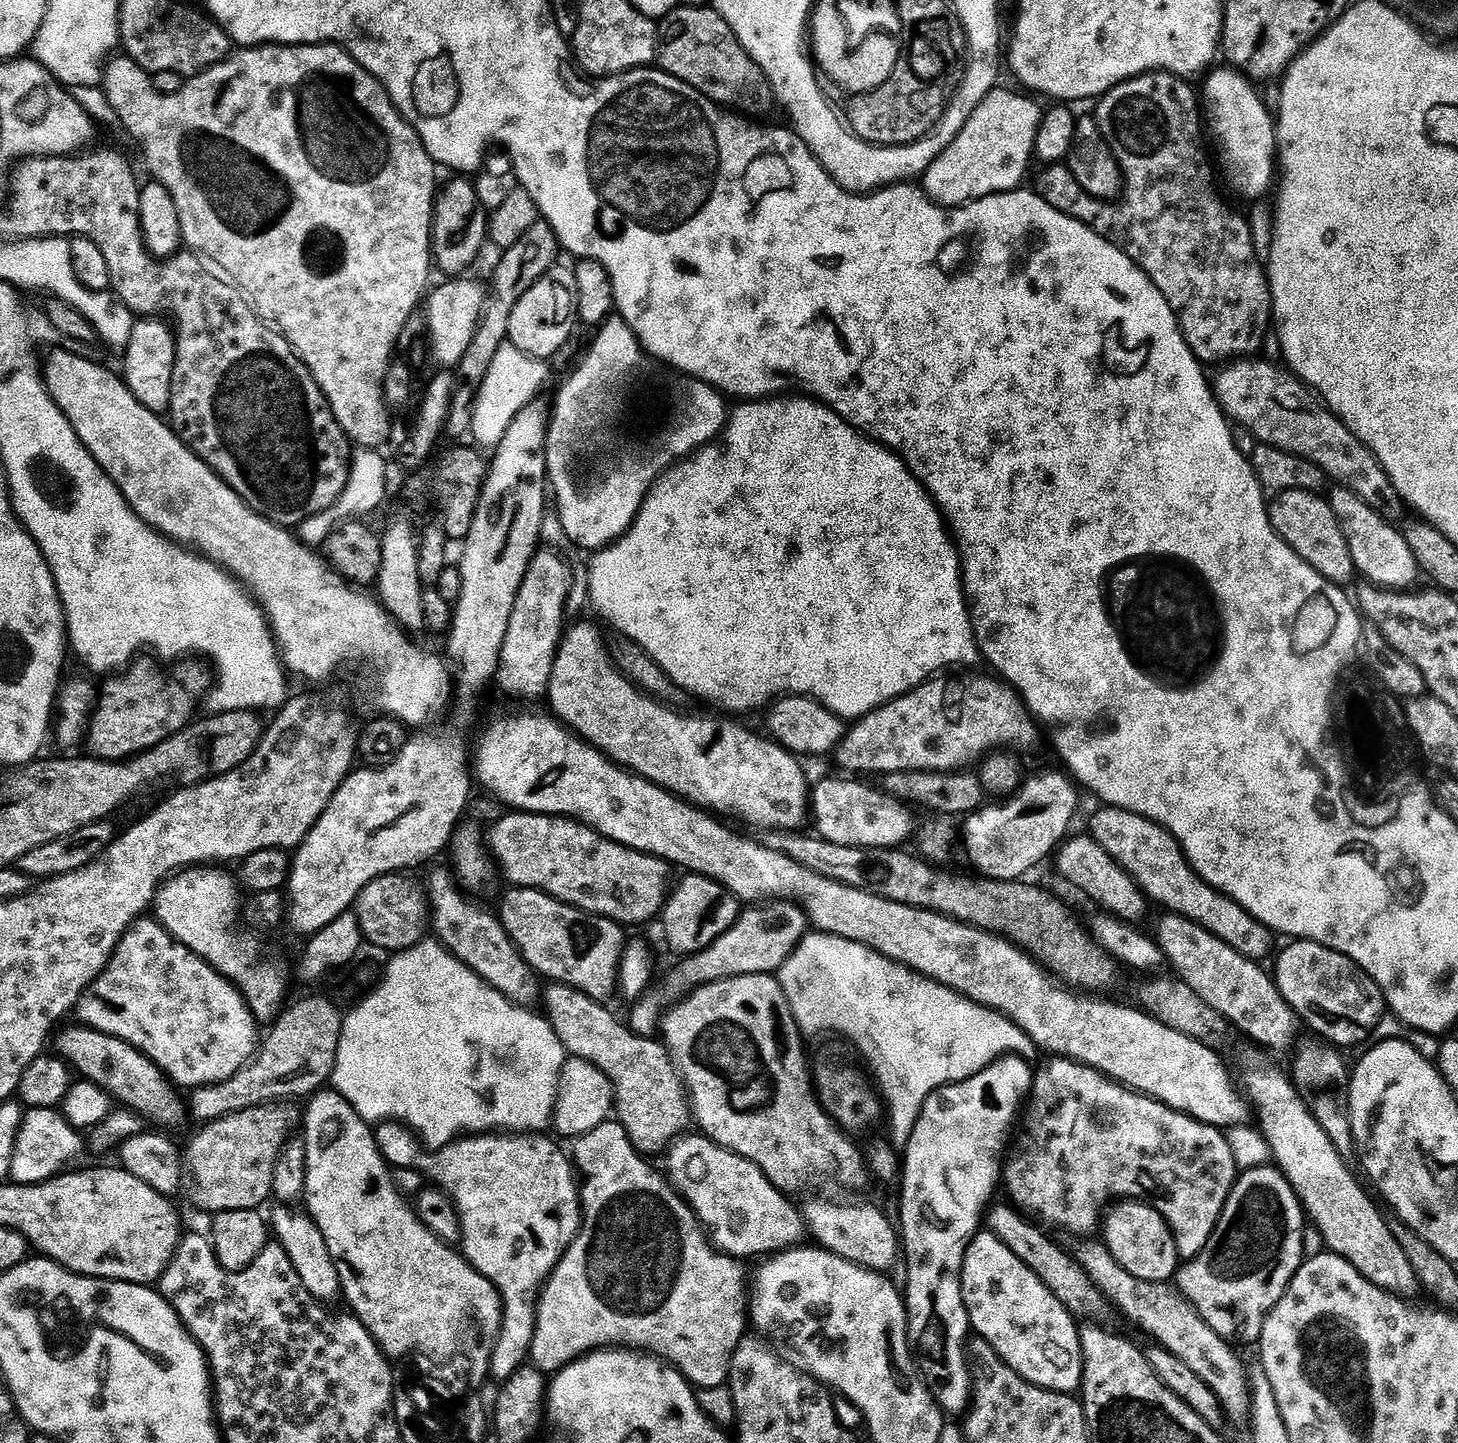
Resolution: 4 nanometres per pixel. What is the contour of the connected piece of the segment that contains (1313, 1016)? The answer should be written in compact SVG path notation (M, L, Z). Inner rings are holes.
M1293 939L1289 944L1280 957L1275 957L1274 979L1282 998L1307 1027L1309 1024L1318 1035L1325 1036L1329 1045L1344 1049L1362 1043L1379 1026L1384 1012L1386 1016L1380 987L1350 958L1318 942Z

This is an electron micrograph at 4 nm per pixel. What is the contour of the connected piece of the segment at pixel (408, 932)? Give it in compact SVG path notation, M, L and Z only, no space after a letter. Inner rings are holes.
M393 874L374 878L358 894L354 911L365 941L395 954L425 939L430 928L430 901L423 883L411 880L408 874Z

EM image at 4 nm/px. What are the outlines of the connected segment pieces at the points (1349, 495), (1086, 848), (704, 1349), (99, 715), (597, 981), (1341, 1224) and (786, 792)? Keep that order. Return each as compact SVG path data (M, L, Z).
M1339 486L1327 493L1328 505L1334 510L1338 522L1342 526L1342 534L1346 534L1346 542L1350 546L1350 554L1356 563L1356 571L1367 583L1378 584L1382 588L1408 590L1418 577L1418 569L1414 562L1414 554L1410 554L1410 546L1406 542L1403 531L1395 523L1383 520L1358 494Z
M1073 835L1065 839L1055 853L1054 861L1056 860L1056 868L1060 871L1061 878L1066 883L1073 884L1086 899L1093 900L1107 915L1115 916L1125 924L1140 922L1150 907L1148 897L1133 876L1121 864L1114 862L1114 858L1106 854L1106 850L1102 850L1097 840L1092 839L1091 835L1083 835L1076 837Z
M609 1122L590 1130L585 1136L575 1141L576 1160L574 1156L574 1168L582 1177L582 1183L578 1188L580 1198L580 1229L578 1234L564 1249L564 1257L556 1264L552 1275L548 1277L538 1301L536 1309L536 1329L534 1330L534 1342L532 1343L531 1363L541 1373L555 1374L566 1365L574 1363L581 1356L593 1351L604 1350L609 1346L615 1346L620 1350L635 1350L645 1354L651 1354L657 1358L663 1358L671 1364L676 1371L684 1375L684 1379L697 1389L713 1388L725 1383L732 1366L732 1356L736 1348L746 1335L746 1329L750 1324L750 1276L744 1273L744 1268L735 1256L726 1256L710 1243L705 1229L696 1218L692 1207L687 1204L684 1197L672 1187L671 1183L663 1175L660 1176L651 1168L649 1161L630 1142L626 1130L618 1122Z
M181 659L173 663L176 665L169 672L163 672L148 660L139 660L127 670L109 675L105 679L109 680L100 688L100 694L98 690L86 724L86 744L88 740L88 748L92 751L89 753L95 759L123 762L166 742L166 738L193 723L192 711L203 698L204 691L205 696L209 691L208 672L199 664L199 659Z
M512 886L507 890L509 892L504 896L504 909L498 912L498 919L530 967L545 981L570 986L592 1000L607 1001L607 996L612 991L615 993L618 988L620 960L623 958L626 943L625 929L605 916L590 916L587 912L572 908L536 888Z
M1260 1072L1257 1076L1249 1078L1246 1096L1254 1105L1255 1113L1257 1110L1260 1114L1258 1127L1263 1132L1266 1142L1270 1142L1275 1167L1279 1168L1281 1174L1288 1179L1297 1198L1300 1199L1307 1219L1322 1234L1325 1249L1335 1256L1346 1258L1346 1262L1350 1262L1350 1266L1354 1266L1354 1270L1358 1270L1358 1274L1362 1274L1370 1282L1374 1282L1374 1286L1392 1292L1401 1298L1412 1298L1412 1295L1418 1292L1414 1269L1410 1266L1405 1251L1398 1246L1397 1239L1390 1234L1385 1213L1380 1213L1376 1209L1377 1201L1375 1199L1372 1201L1364 1193L1363 1186L1356 1181L1357 1173L1348 1170L1346 1164L1342 1162L1342 1158L1338 1158L1338 1150L1334 1150L1334 1142L1330 1142L1330 1138L1326 1138L1322 1126L1318 1126L1318 1122L1314 1122L1310 1110L1302 1102L1300 1095L1296 1093L1296 1087L1292 1085L1291 1079L1285 1073L1283 1076L1280 1072Z
M576 624L571 628L572 625L563 633L557 647L546 693L555 719L621 768L643 776L651 784L657 784L697 808L721 817L733 816L752 828L769 828L772 834L792 834L803 829L800 827L804 819L807 821L810 816L810 780L808 784L797 757L775 740L763 735L755 736L740 724L680 716L684 714L653 700L651 696L645 696L613 666L605 643L603 646L600 642L600 632L594 625Z

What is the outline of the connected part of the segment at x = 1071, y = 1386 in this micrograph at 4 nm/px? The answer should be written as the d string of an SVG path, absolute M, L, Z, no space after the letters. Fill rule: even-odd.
M981 1230L966 1250L966 1258L960 1275L962 1298L968 1311L971 1331L996 1351L996 1355L1008 1367L1013 1368L1024 1380L1049 1388L1055 1392L1075 1393L1084 1379L1084 1355L1080 1349L1080 1328L1077 1321L1046 1290L1044 1283L1019 1260L991 1230Z

